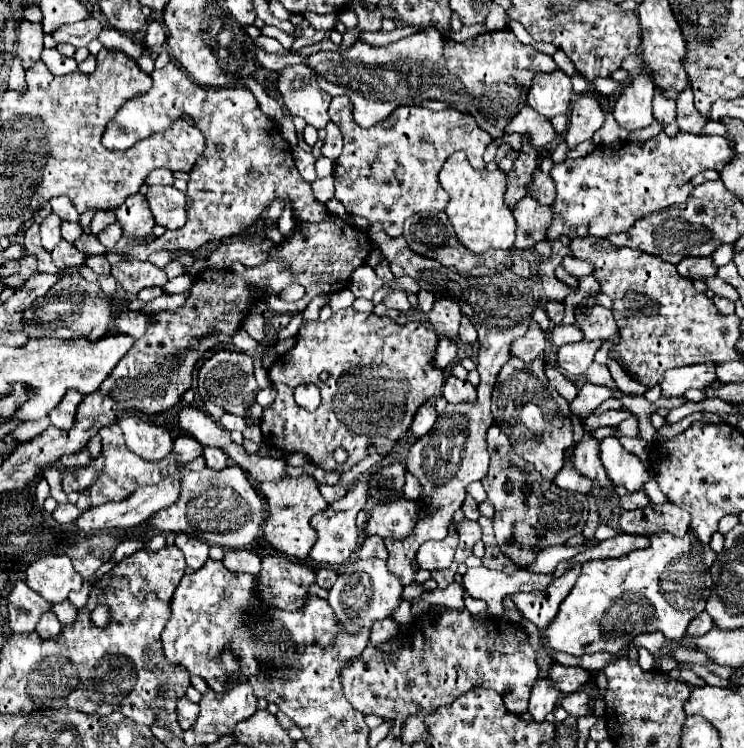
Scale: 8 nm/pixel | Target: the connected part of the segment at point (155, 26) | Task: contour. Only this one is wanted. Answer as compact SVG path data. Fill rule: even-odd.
M151 21L146 30L145 45L153 49L153 47L163 47L165 41L167 41L167 33L165 33L165 29L163 29L163 23Z

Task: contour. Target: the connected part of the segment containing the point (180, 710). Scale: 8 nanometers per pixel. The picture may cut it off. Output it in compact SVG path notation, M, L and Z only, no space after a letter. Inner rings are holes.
M181 697L177 701L177 717L179 717L179 725L183 729L189 729L193 725L193 721L199 717L199 705L189 701L187 697Z

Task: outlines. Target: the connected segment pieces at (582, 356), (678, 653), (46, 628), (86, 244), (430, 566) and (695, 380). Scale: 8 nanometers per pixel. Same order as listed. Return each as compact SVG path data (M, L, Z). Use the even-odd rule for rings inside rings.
M585 339L563 345L557 353L557 363L567 375L583 375L601 345L603 341L585 341Z
M677 647L673 653L671 653L679 663L707 663L709 657L705 653L697 653L695 649L681 649Z
M43 613L39 623L37 623L37 629L35 633L41 637L41 639L53 639L61 633L61 623L57 621L57 617L53 613Z
M93 233L91 235L81 235L75 241L75 247L85 255L103 255L103 253L107 253L107 247L103 247Z
M453 527L449 529L449 537L445 541L427 541L417 551L417 563L421 569L435 571L435 569L447 569L453 563L453 555L457 549L457 533L453 533Z
M687 365L665 371L665 379L661 383L663 397L683 397L687 389L703 389L707 383L711 383L713 377L713 365Z

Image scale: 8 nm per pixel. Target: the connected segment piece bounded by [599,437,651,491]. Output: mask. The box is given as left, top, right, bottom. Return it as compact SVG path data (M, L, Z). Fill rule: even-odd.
M604 438L600 441L599 450L605 471L609 473L609 479L615 485L623 485L627 491L637 491L649 481L651 469L647 469L647 465L643 465L639 459L635 461L635 455L625 451L618 438ZM631 461L635 461L635 463L631 463Z

